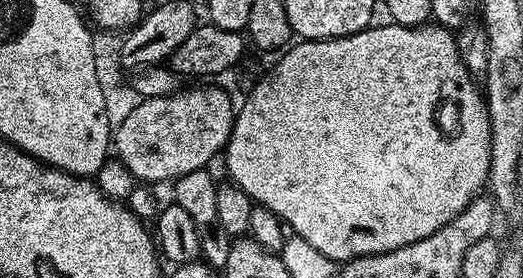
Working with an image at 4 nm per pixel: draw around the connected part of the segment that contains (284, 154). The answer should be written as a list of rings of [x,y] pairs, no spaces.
[[[393,22],[385,23],[375,23],[351,36],[291,43],[277,57],[279,60],[275,62],[274,69],[270,68],[256,82],[255,88],[245,93],[246,101],[237,109],[234,129],[224,149],[229,183],[235,188],[242,188],[255,205],[267,207],[293,235],[304,238],[304,242],[316,246],[320,254],[335,262],[400,250],[400,246],[408,246],[412,242],[420,242],[420,238],[428,238],[428,234],[436,234],[440,226],[452,222],[452,218],[456,218],[456,214],[460,214],[460,210],[464,210],[464,206],[468,206],[488,184],[490,119],[479,85],[458,56],[455,33],[441,26],[409,28]]]

